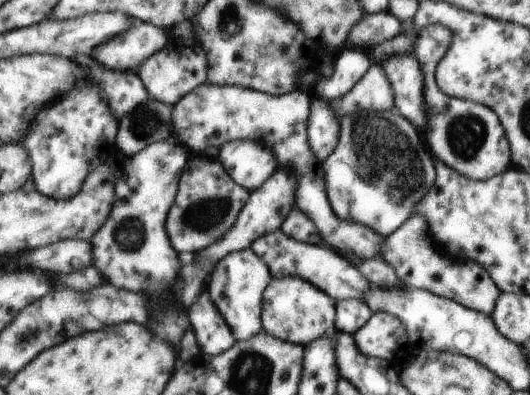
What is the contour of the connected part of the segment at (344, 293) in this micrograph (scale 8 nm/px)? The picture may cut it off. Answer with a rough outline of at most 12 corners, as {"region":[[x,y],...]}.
{"region":[[280,229],[250,248],[273,278],[300,277],[336,302],[372,286],[344,257]]}

